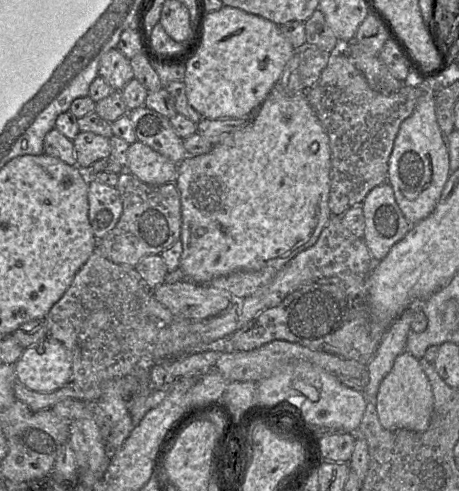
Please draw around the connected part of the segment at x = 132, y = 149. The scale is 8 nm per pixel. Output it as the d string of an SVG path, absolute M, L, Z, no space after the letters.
M140 141L129 145L127 171L148 185L175 183L177 179L177 165Z

